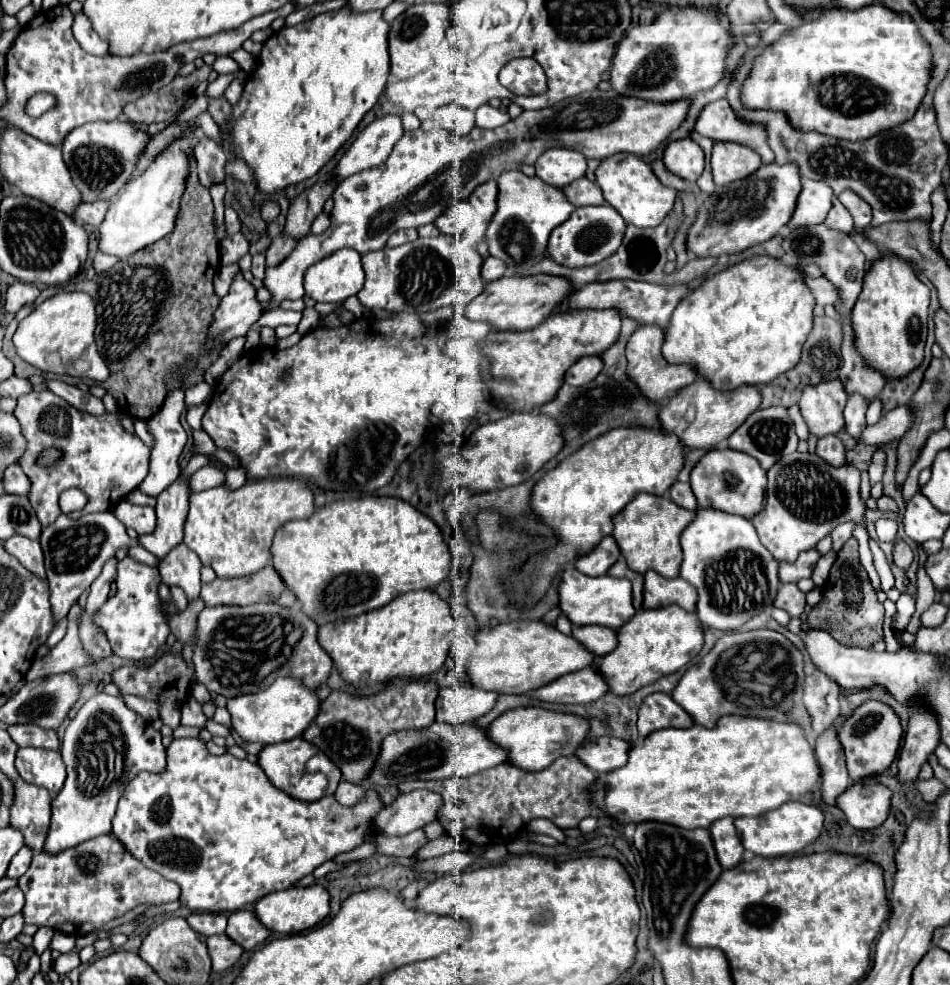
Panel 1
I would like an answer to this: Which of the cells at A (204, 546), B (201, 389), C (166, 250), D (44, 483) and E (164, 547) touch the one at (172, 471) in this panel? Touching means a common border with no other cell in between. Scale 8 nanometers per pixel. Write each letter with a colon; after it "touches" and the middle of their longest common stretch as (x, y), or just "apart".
A: apart
B: touches (184, 398)
C: touches (159, 408)
D: touches (148, 469)
E: touches (167, 486)

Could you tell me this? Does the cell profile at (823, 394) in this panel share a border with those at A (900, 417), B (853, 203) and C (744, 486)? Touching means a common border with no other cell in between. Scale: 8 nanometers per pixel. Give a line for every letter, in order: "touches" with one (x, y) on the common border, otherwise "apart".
A: apart
B: apart
C: apart

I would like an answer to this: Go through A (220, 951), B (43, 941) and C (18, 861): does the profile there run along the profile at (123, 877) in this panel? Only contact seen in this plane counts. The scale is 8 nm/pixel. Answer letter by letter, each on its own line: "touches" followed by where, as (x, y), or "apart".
A: apart
B: touches (48, 926)
C: touches (29, 866)

